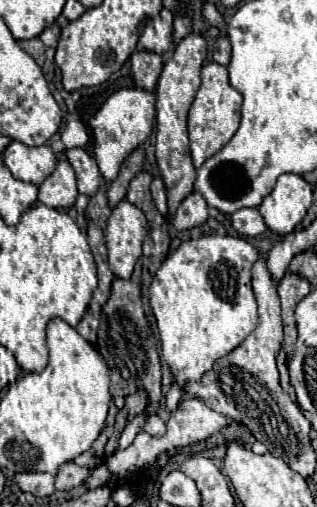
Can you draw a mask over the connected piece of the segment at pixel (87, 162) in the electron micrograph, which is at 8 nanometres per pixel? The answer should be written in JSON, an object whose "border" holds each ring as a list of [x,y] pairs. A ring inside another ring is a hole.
{"border":[[[70,148],[70,150],[66,150],[66,158],[76,170],[78,192],[86,194],[86,196],[92,196],[98,190],[100,182],[102,182],[102,176],[100,176],[96,160],[90,156],[90,153],[85,148]]]}

